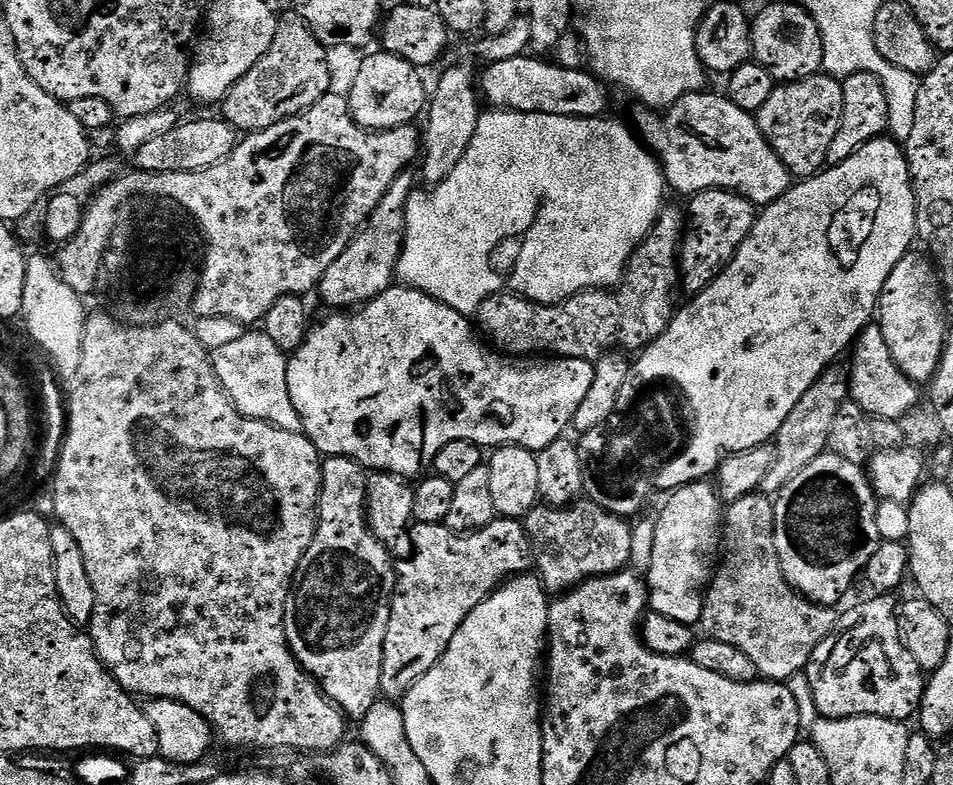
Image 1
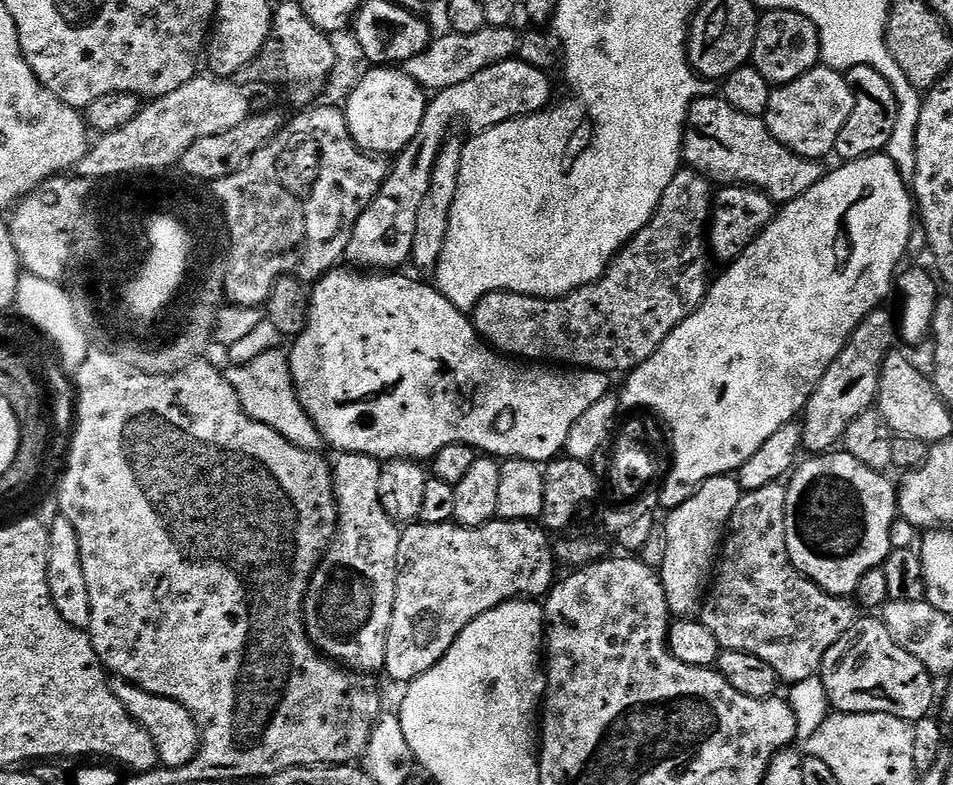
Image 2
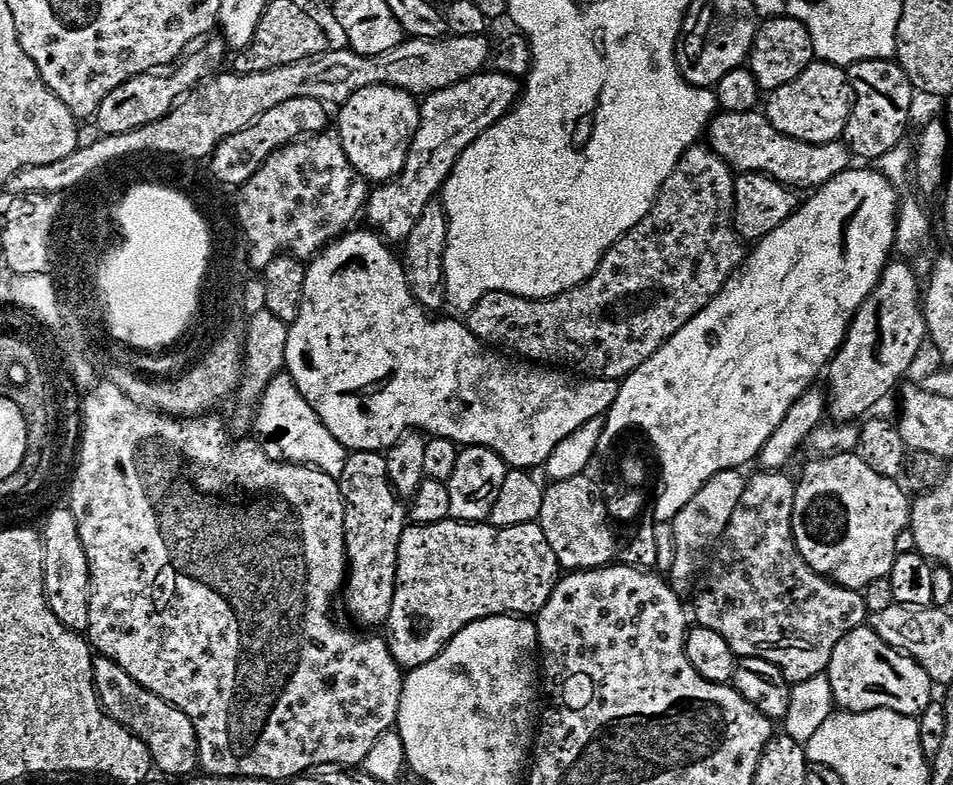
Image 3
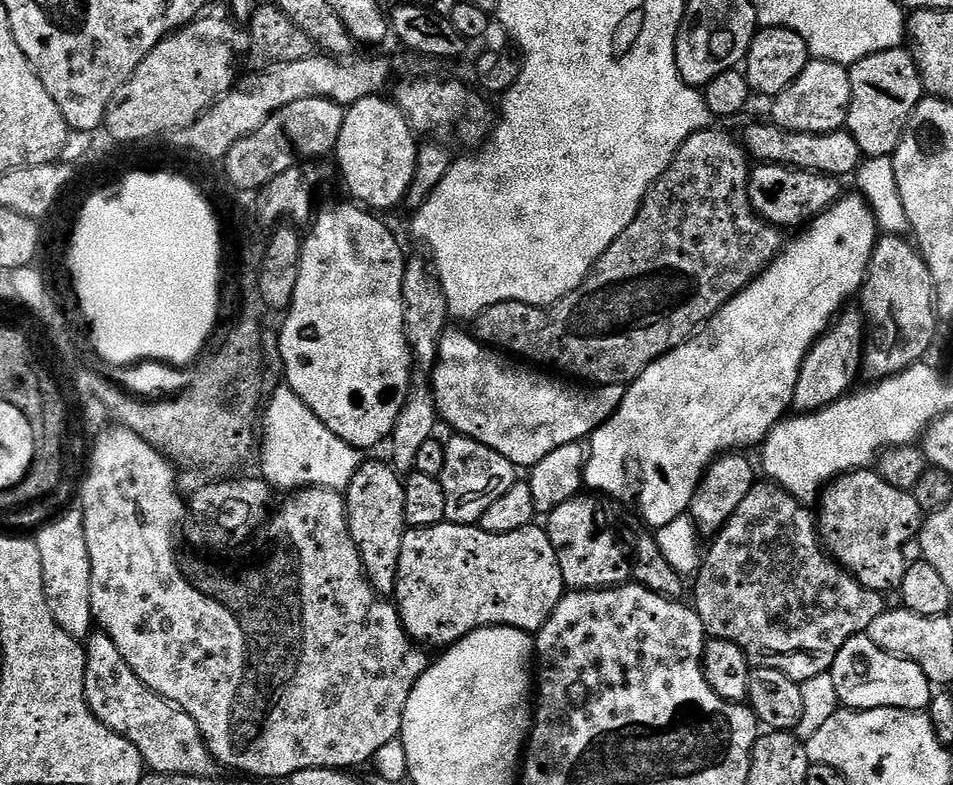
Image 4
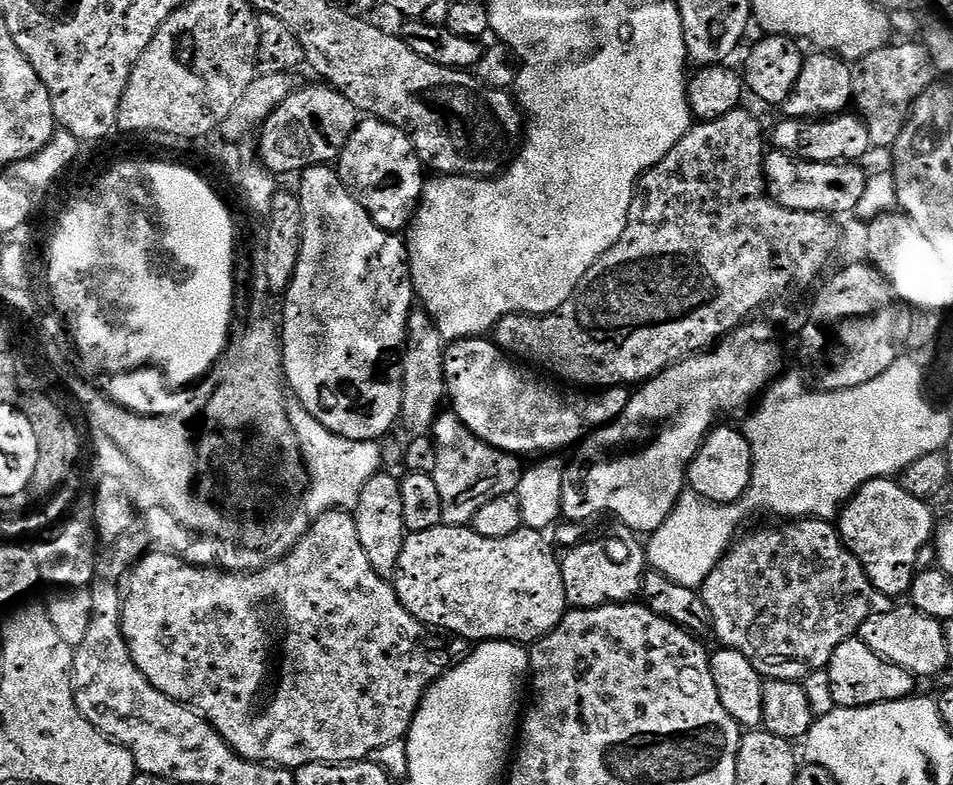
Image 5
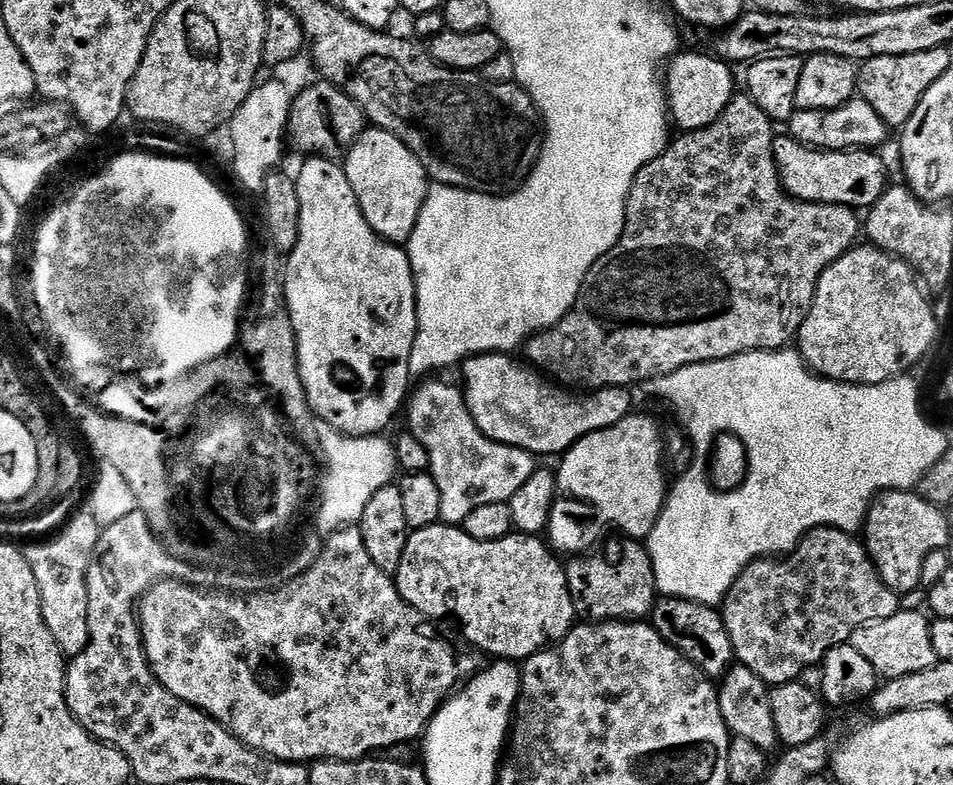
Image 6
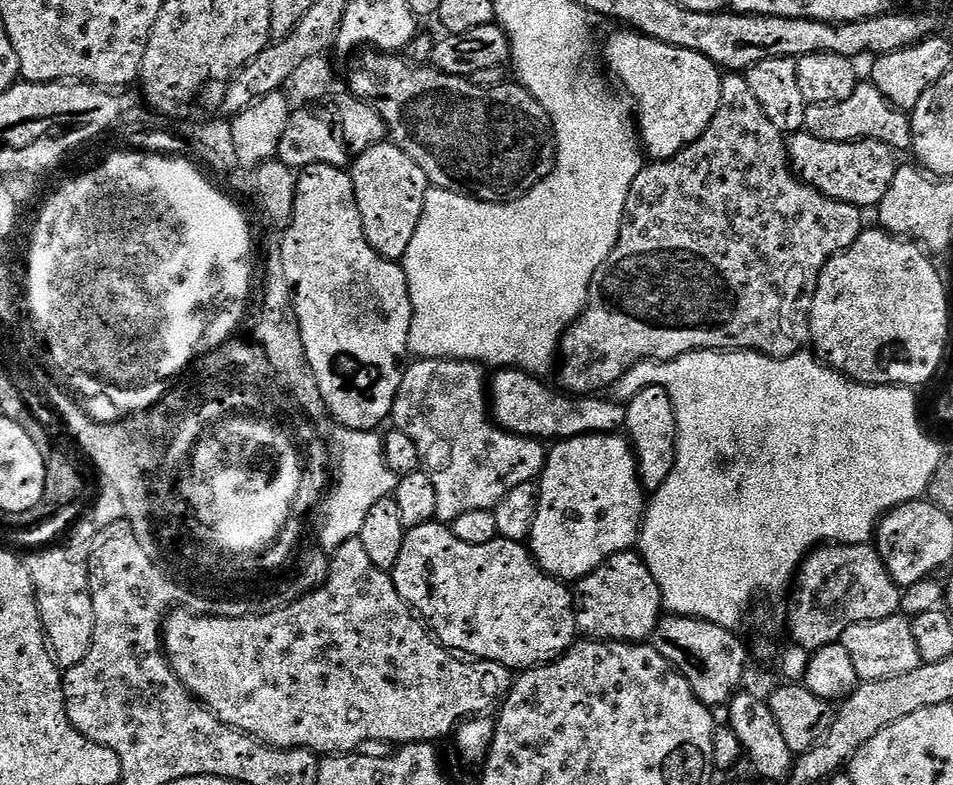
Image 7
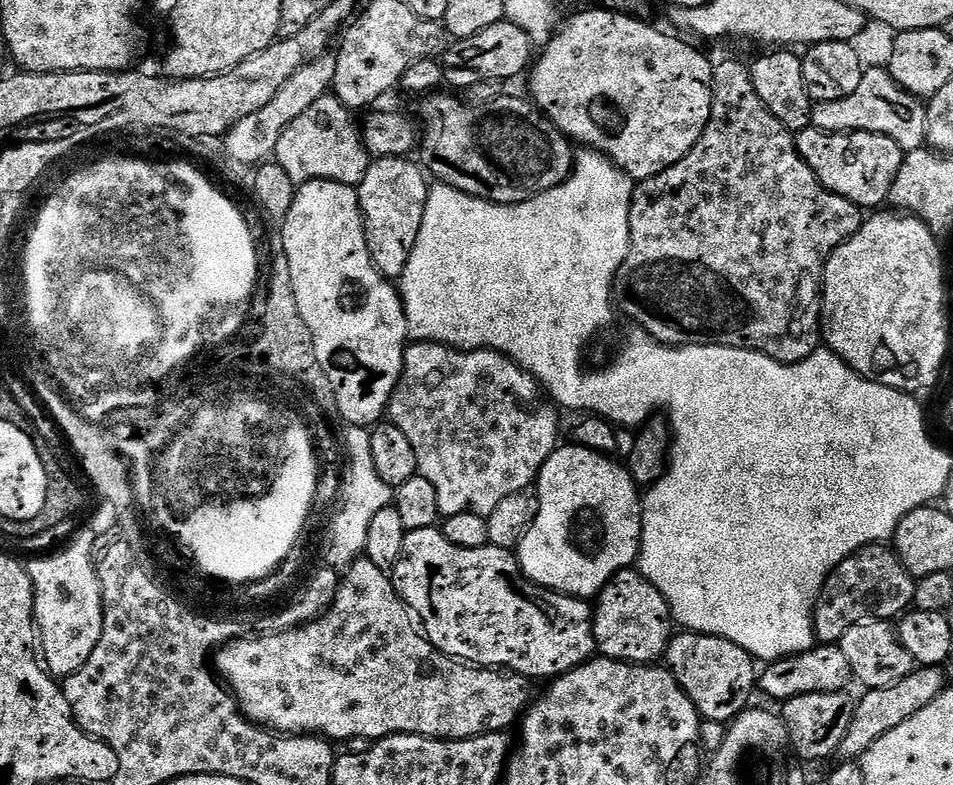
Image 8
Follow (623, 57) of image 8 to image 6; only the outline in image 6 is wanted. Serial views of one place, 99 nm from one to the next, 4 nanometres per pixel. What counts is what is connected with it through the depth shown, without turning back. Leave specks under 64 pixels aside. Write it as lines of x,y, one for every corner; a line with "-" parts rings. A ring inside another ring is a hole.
683,52
671,57
666,68
668,111
671,123
675,127
677,124
681,133
697,132
710,126
724,113
737,91
736,80
732,77
733,69
715,55
703,56
700,52

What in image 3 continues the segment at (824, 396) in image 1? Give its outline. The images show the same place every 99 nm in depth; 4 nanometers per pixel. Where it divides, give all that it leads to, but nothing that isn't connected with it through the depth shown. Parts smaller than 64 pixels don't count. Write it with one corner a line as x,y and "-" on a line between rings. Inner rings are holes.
900,258
893,259
885,266
884,273
878,282
878,286
874,286
874,290
866,298
866,302
862,302
862,306
858,310
858,314
854,317
854,319
852,319
852,325
850,325
848,328
848,337
844,340
843,346
841,346
841,348
836,351
835,356
832,358
832,363
829,364
826,369
826,380
828,376
828,388
826,387
826,412
827,415
831,417
831,419
832,416
834,419
836,419
833,421
835,421
837,425
848,426
853,423
851,420
857,419
856,421
859,421
861,418
867,417
869,413
871,413
868,411
870,411
871,408
875,406
875,404
882,403
883,400
886,399
896,387
896,391
901,387
902,381
905,379
903,376
911,370
912,363
914,363
915,360
919,358
920,351
923,350
924,344
926,348
926,341
928,340
928,323
924,317
924,309
922,307
922,280
919,280
919,278
916,277
916,272
914,269
912,269
912,267
913,265
911,263
905,262

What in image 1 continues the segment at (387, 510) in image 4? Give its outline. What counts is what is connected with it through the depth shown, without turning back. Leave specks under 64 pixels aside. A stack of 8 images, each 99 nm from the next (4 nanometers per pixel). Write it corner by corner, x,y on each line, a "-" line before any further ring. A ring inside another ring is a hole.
329,456
321,463
316,536
298,566
288,598
288,609
284,611
284,629
293,658
352,722
366,718
370,706
381,699
386,626
390,622
392,596
396,593
394,557
386,551
382,542
378,542
378,538
374,538
368,525
368,478
369,473
361,464
345,456

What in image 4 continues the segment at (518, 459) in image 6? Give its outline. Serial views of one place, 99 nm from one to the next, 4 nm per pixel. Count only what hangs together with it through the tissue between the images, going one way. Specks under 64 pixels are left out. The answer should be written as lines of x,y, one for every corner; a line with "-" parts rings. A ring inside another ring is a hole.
452,434
447,437
444,449
446,460
442,466
442,474
439,476
442,482
442,490
446,490
446,514
445,521
450,524
475,525
518,482
518,469
498,450
490,450
482,442
478,442
469,436

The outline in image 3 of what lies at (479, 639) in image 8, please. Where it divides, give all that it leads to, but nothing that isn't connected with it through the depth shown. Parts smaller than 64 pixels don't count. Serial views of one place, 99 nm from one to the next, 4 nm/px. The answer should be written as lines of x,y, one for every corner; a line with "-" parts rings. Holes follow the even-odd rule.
451,518
437,524
405,527
398,546
398,570
394,602
386,625
390,654
405,670
420,668
435,658
466,626
491,616
535,617
550,602
554,586
562,575
558,558
546,542
539,523
496,528
493,524
465,524

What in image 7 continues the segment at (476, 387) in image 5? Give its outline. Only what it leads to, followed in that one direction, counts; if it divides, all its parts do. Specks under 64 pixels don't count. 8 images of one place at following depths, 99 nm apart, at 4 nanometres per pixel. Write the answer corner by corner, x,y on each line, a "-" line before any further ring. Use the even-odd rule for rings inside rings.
519,368
497,371
490,380
490,411
500,427
519,436
533,436
541,442
569,440
575,436
614,434
627,422
627,405
603,396
573,398
563,391
555,392
543,379

